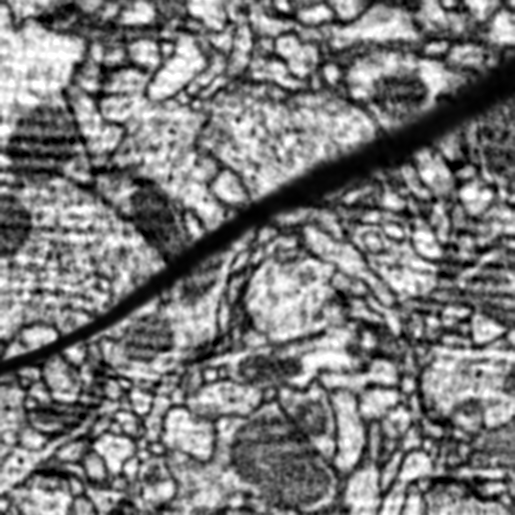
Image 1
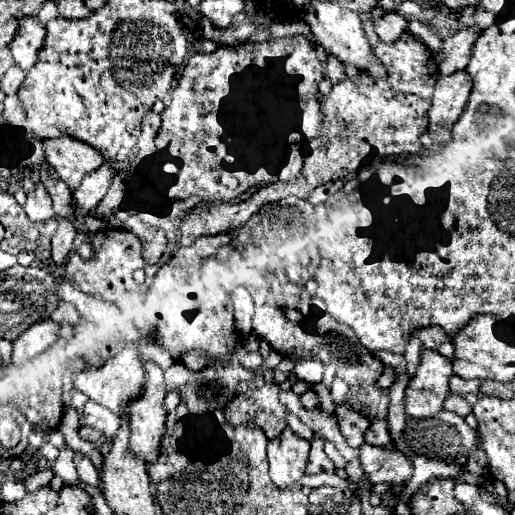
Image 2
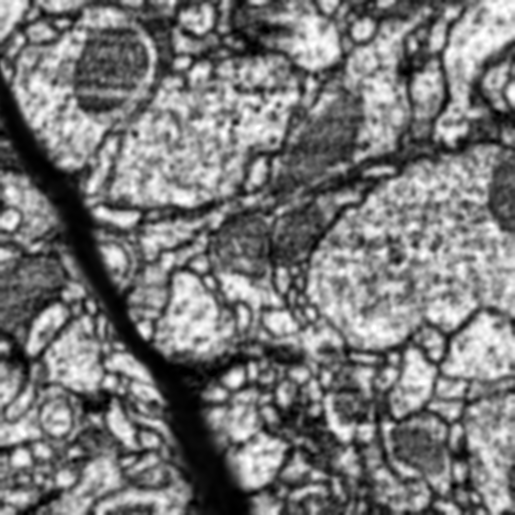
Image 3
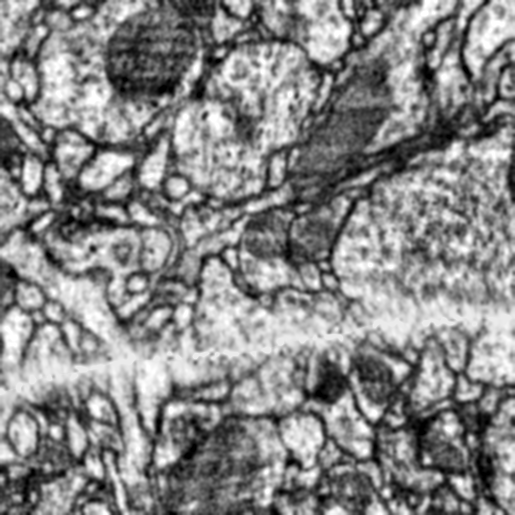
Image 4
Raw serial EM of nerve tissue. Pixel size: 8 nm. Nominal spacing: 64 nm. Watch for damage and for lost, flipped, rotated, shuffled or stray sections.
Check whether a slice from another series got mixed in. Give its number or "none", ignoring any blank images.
none

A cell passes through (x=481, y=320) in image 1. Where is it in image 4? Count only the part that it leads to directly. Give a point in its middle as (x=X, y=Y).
(x=12, y=328)

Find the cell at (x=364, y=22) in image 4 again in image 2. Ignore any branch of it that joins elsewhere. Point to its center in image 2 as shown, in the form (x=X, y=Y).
(x=387, y=29)

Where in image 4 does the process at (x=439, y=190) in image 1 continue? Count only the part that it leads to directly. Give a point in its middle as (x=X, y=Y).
(x=106, y=165)

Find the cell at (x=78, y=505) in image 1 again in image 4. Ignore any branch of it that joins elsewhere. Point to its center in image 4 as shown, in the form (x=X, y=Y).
(x=397, y=507)

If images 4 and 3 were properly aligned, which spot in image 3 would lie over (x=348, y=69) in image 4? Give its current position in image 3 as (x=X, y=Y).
(x=331, y=74)

